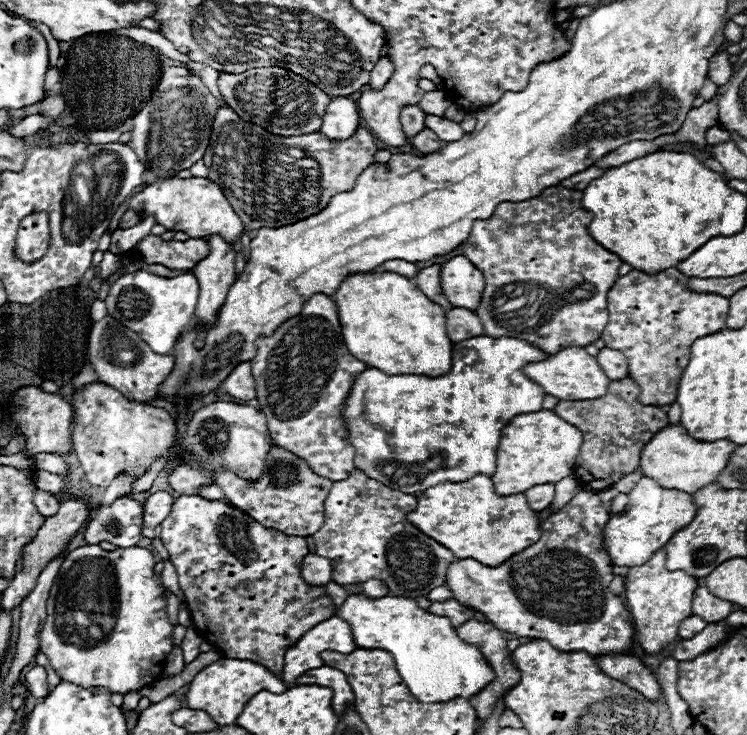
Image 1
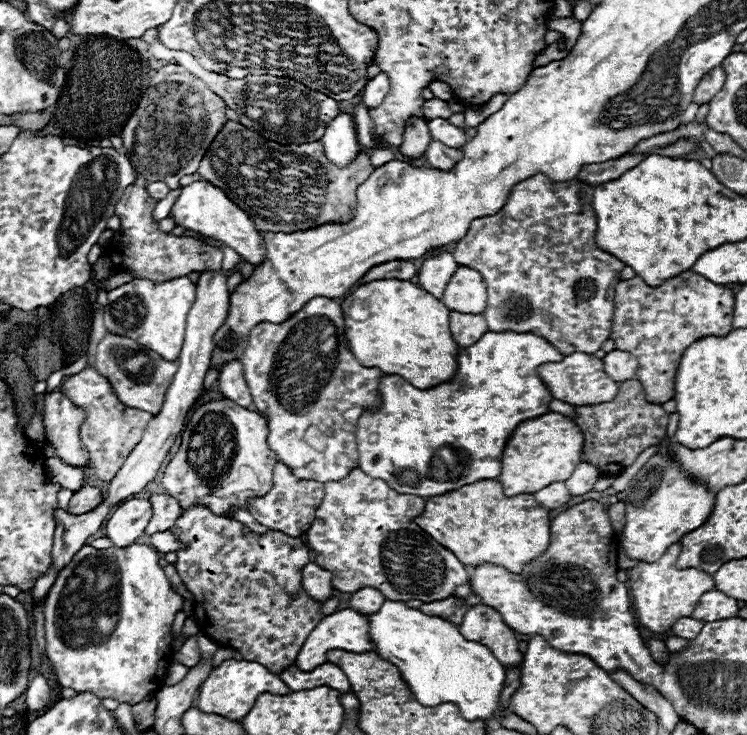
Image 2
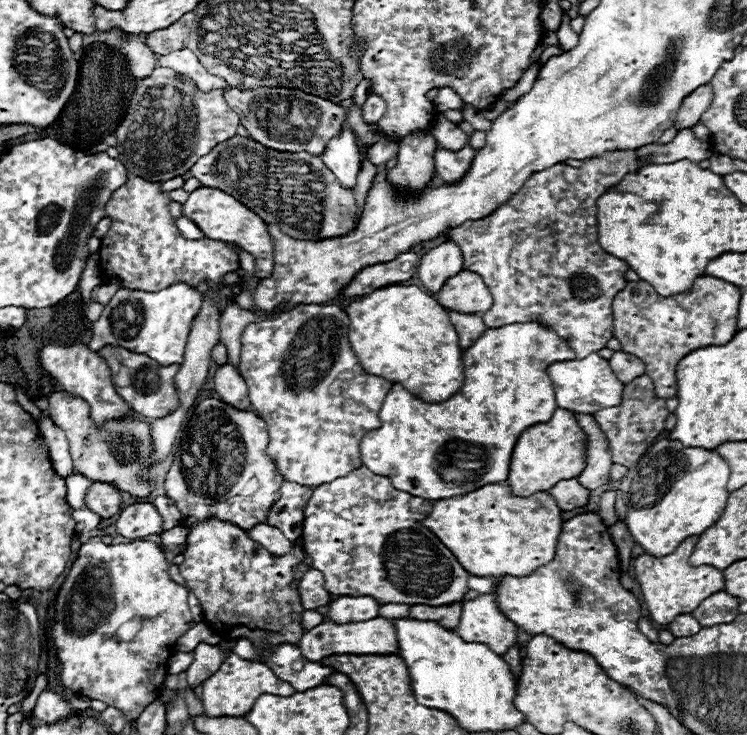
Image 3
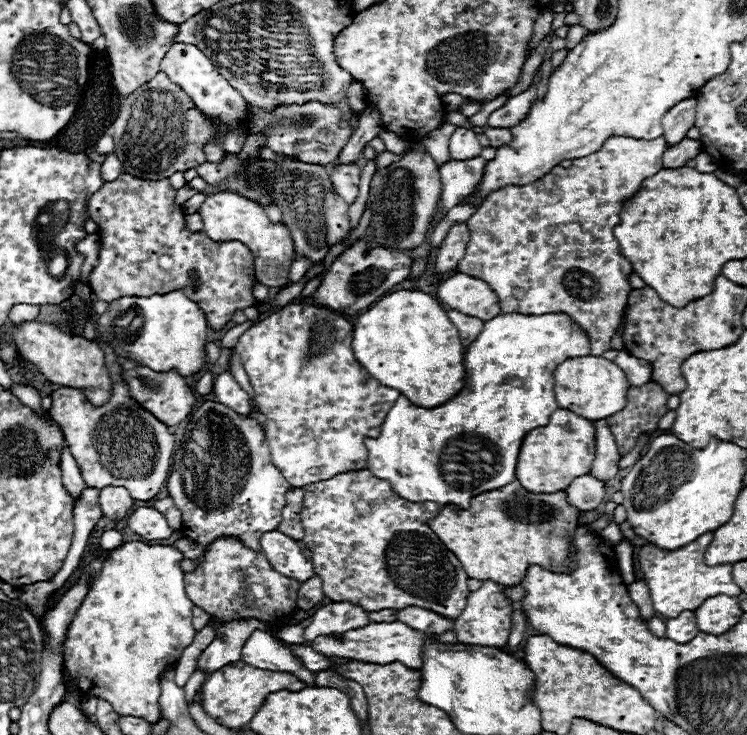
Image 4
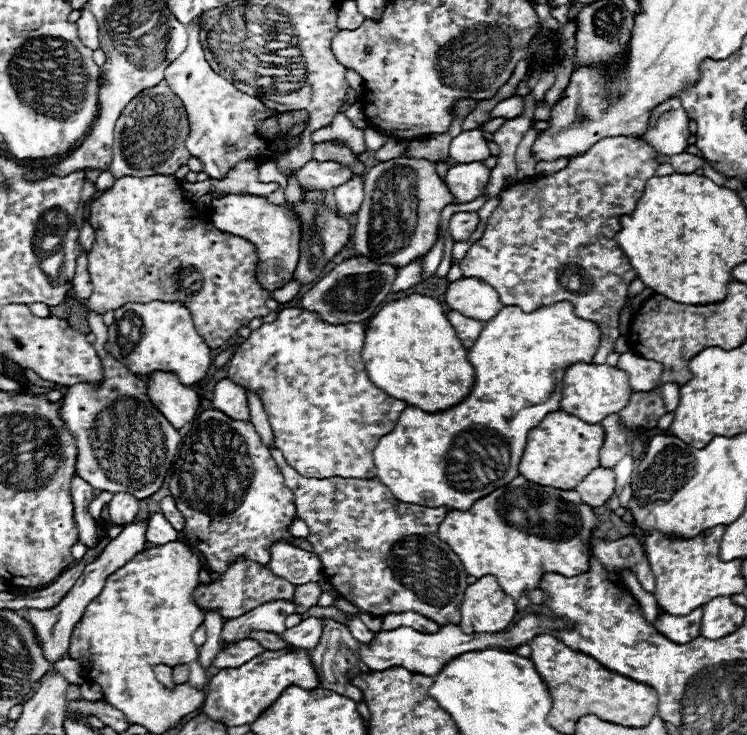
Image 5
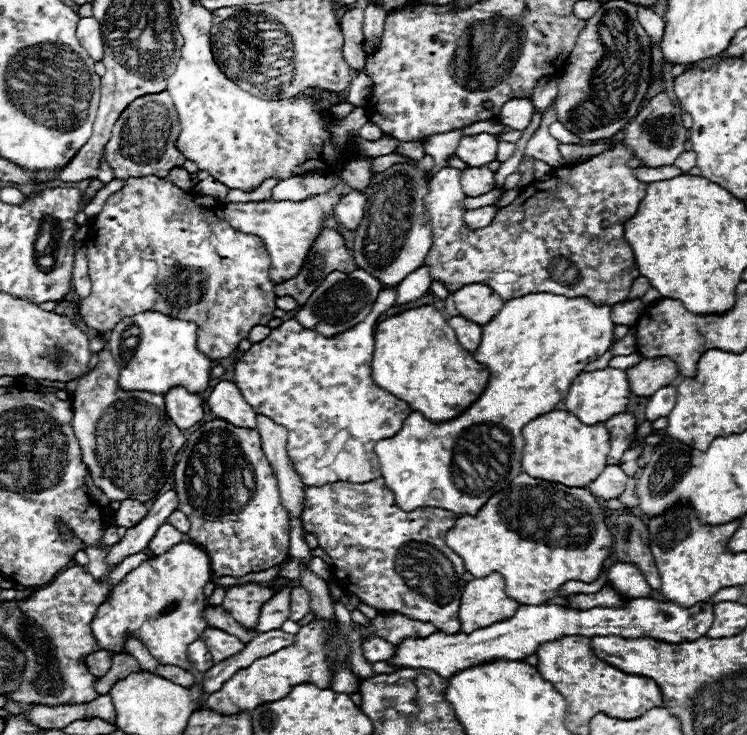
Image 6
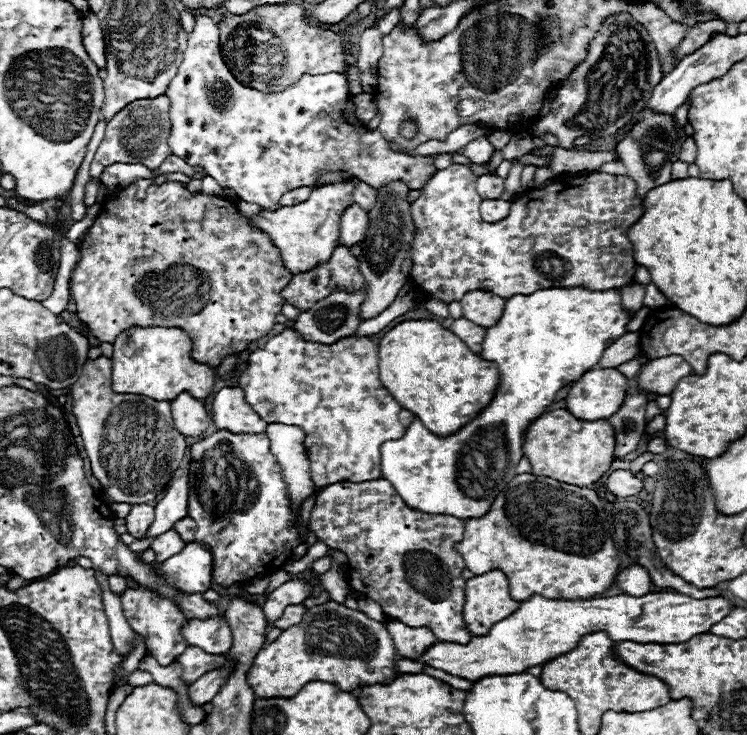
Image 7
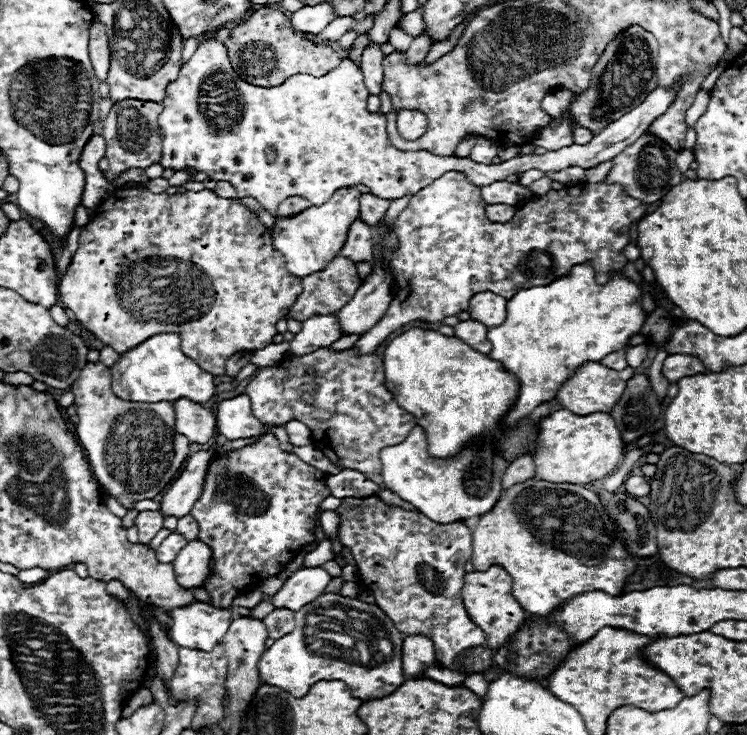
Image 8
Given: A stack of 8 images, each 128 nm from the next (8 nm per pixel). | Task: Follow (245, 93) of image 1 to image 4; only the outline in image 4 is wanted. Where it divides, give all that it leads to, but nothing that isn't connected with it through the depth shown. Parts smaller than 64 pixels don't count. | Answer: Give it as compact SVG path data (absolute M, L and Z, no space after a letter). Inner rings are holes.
M312 102L312 104L304 104L304 106L284 106L284 108L276 108L274 112L264 112L260 108L248 106L250 110L250 132L258 134L262 132L266 126L274 126L274 130L268 136L268 148L278 152L278 154L286 154L286 156L298 156L298 160L306 162L306 164L330 164L334 162L340 152L344 150L344 146L348 144L350 138L350 130L348 128L340 128L338 122L342 120L342 110L332 108L332 106L324 106L320 102Z

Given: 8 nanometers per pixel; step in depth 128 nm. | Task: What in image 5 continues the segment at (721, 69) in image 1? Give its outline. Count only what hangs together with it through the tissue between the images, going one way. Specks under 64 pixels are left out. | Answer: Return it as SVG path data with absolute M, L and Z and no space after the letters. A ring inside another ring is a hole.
M670 98L658 104L648 120L648 128L640 140L648 142L658 154L674 156L688 148L688 114L684 112L680 100Z

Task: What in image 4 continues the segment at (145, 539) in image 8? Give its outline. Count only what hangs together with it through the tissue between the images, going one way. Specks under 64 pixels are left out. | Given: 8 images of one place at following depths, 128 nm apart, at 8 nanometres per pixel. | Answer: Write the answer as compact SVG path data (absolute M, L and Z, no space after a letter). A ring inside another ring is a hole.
M108 486L100 490L100 508L102 514L114 522L124 520L130 510L132 510L134 498L128 494L126 488L118 488L118 486Z

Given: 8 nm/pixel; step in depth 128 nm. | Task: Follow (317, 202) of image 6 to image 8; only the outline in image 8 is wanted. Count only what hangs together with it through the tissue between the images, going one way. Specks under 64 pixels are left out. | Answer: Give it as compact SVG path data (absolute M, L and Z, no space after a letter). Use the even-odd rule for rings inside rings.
M354 186L340 188L322 206L310 206L308 210L292 218L276 218L276 226L272 232L274 248L282 252L286 268L292 276L304 278L312 272L320 272L338 256L348 238L350 226L360 218L360 196L362 192Z

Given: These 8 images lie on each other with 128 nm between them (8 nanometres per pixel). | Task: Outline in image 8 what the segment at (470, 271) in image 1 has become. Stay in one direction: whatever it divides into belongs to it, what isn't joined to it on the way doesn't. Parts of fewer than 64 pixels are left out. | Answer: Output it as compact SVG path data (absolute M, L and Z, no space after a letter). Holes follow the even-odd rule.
M478 292L470 300L470 316L488 328L500 326L506 320L506 300L492 292Z

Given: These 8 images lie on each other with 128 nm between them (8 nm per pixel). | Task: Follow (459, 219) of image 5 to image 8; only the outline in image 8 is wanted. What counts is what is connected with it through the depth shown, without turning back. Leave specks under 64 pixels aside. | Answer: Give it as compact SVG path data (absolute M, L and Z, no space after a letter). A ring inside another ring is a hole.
M488 204L488 206L486 206L486 216L488 216L488 220L500 222L500 224L508 222L508 220L514 216L514 212L516 212L516 208L514 208L514 206L508 206L508 204Z

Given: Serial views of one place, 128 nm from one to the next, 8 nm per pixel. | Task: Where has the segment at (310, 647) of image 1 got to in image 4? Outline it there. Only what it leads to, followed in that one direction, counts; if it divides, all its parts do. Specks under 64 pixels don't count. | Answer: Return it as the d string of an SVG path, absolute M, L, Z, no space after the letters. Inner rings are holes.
M382 622L382 624L368 624L358 630L348 630L342 640L334 640L330 636L320 636L310 644L316 652L324 656L338 656L338 658L352 658L368 664L390 664L402 662L406 668L420 670L424 664L424 634L402 624L402 622Z

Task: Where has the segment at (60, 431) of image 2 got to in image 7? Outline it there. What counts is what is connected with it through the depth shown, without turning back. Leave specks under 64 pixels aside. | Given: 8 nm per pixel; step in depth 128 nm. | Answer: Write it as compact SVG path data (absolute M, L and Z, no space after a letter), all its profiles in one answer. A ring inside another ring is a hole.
M104 356L84 363L70 394L92 474L108 492L108 498L118 504L146 504L164 492L188 448L186 438L174 428L170 402L116 394L112 390L112 362Z

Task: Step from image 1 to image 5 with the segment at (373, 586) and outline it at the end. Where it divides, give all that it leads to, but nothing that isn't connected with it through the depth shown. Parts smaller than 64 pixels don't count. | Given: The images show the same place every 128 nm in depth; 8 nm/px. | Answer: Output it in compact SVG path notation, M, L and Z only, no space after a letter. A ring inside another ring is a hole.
M350 616L350 622L348 622L346 626L350 628L352 636L354 636L358 642L362 642L362 644L370 644L370 642L372 642L374 632L368 630L368 628L358 620L358 616ZM308 618L308 620L302 620L298 626L294 628L286 628L280 638L284 642L288 642L290 646L296 646L296 648L314 648L320 640L320 634L322 634L322 620L320 618Z

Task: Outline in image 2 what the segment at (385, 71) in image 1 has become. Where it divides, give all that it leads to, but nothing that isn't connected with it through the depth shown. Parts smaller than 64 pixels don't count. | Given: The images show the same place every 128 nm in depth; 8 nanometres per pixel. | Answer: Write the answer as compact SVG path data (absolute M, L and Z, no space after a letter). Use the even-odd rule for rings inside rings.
M380 72L372 82L368 82L366 92L364 92L364 104L368 108L376 108L382 104L386 94L388 94L388 78Z

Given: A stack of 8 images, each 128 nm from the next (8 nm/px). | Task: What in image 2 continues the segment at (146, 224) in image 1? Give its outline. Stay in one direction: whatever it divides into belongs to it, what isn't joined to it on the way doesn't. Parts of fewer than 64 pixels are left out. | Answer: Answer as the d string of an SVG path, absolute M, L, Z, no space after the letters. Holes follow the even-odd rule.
M170 190L170 192L168 192L168 196L166 196L166 198L162 198L162 200L156 204L156 208L154 208L154 218L156 218L156 220L162 220L162 218L166 218L166 216L170 214L172 204L176 202L178 194L180 194L180 190Z

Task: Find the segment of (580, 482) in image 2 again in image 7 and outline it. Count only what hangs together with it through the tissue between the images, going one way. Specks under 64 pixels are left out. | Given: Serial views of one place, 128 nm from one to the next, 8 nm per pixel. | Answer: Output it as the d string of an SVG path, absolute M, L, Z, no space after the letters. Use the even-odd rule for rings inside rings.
M628 394L618 412L614 412L608 422L616 430L616 448L614 458L624 458L626 454L634 452L638 442L644 436L646 428L646 404L648 394Z

